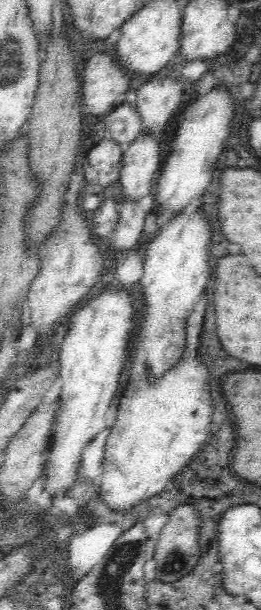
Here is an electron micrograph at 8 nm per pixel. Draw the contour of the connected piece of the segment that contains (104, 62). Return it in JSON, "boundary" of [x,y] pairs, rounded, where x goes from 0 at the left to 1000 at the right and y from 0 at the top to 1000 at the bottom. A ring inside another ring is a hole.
{"boundary":[[[406,89],[352,90],[310,120],[310,187],[395,193],[467,167],[494,144],[494,121]]]}

